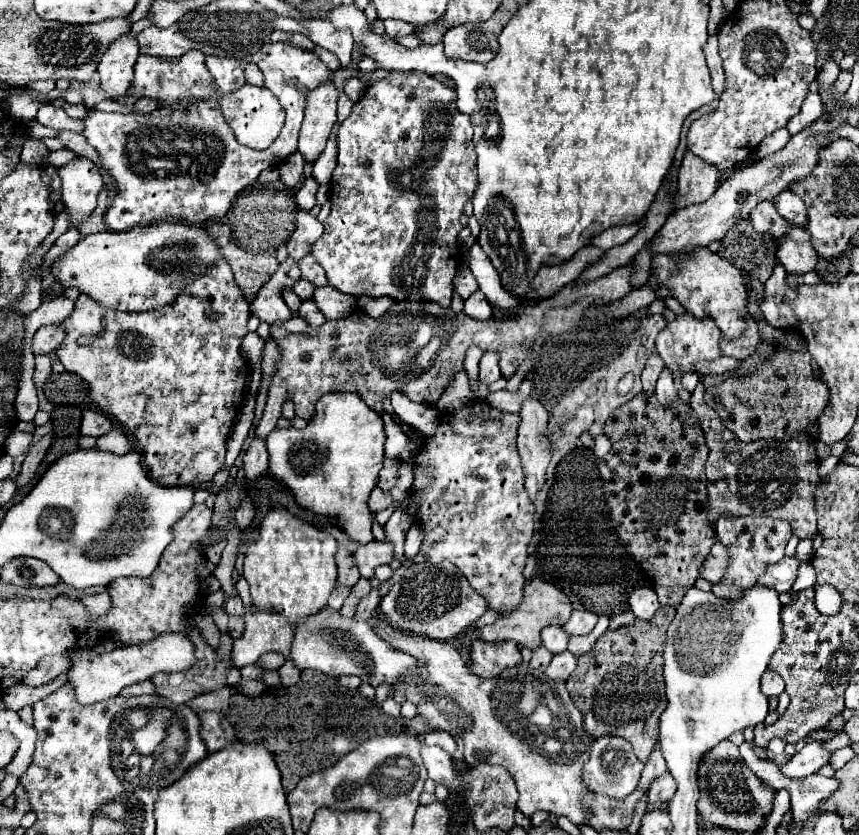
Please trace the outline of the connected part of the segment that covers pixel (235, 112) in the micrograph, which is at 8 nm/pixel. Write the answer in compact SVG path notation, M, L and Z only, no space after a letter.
M244 85L242 91L236 91L226 99L222 99L222 113L228 125L234 129L236 139L242 145L248 145L254 149L270 147L270 143L280 135L280 129L284 123L284 109L278 103L278 99L266 87L256 87L256 85Z

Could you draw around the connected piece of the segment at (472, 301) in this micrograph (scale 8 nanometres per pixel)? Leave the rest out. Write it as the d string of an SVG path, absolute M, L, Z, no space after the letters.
M476 291L476 293L472 293L472 295L464 301L464 313L466 313L468 317L472 317L472 319L484 321L484 319L490 319L490 317L492 317L492 307L490 307L490 303L486 301L484 293L482 293L482 291Z

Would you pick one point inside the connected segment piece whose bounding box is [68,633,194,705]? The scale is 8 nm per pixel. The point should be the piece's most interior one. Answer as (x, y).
(94, 676)

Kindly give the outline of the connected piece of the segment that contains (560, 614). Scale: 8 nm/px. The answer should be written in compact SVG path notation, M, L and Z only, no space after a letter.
M530 579L524 587L524 601L520 609L510 617L500 617L496 619L496 623L478 629L478 633L480 633L480 639L484 641L492 641L492 643L514 641L522 647L536 649L542 645L540 631L546 625L564 625L566 619L570 619L570 599L560 589L556 589L552 583L546 583L542 579Z

